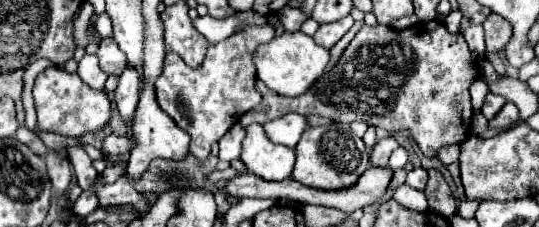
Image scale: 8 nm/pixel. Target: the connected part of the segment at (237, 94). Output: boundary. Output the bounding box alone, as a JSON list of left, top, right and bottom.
[156,26,274,160]

